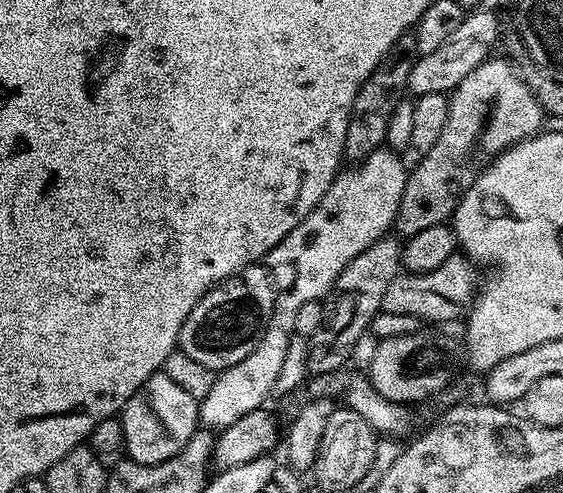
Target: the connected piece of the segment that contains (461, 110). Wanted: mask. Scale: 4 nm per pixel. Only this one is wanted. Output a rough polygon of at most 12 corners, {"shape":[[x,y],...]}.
{"shape":[[508,58],[449,95],[447,126],[408,172],[395,224],[452,220],[494,158],[547,114]]}

